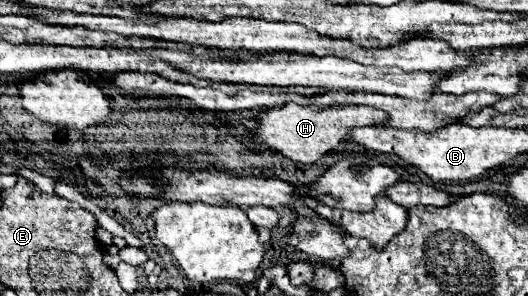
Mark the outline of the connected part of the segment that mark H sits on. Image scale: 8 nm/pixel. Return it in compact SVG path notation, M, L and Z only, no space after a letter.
M288 103L284 109L260 111L260 115L258 115L260 127L256 129L258 135L254 135L252 139L254 141L264 141L268 147L280 151L284 157L288 157L296 163L314 165L322 155L336 151L338 145L348 139L350 129L364 127L364 125L382 127L386 123L386 117L388 115L384 111L368 107L368 105L314 107L314 105Z

